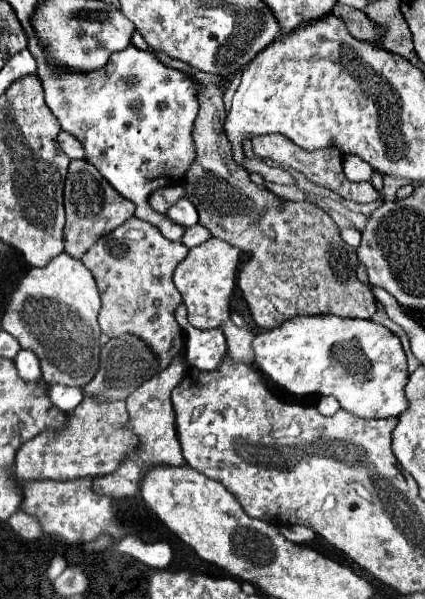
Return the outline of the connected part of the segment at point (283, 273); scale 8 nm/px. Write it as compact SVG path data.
M233 75L225 77L223 85L203 85L193 77L199 89L197 97L201 109L193 125L195 161L187 169L181 185L187 191L185 197L199 211L199 223L209 229L213 237L223 239L245 253L245 261L239 271L239 289L249 303L249 311L255 323L261 329L275 329L297 315L337 315L349 319L371 319L377 309L375 293L371 285L365 285L357 279L357 253L339 237L339 227L335 225L335 221L311 201L285 201L285 205L277 209L277 205L273 205L273 197L269 197L269 193L261 193L261 189L253 189L249 173L235 163L231 143L223 127L227 115L223 95L231 79Z

